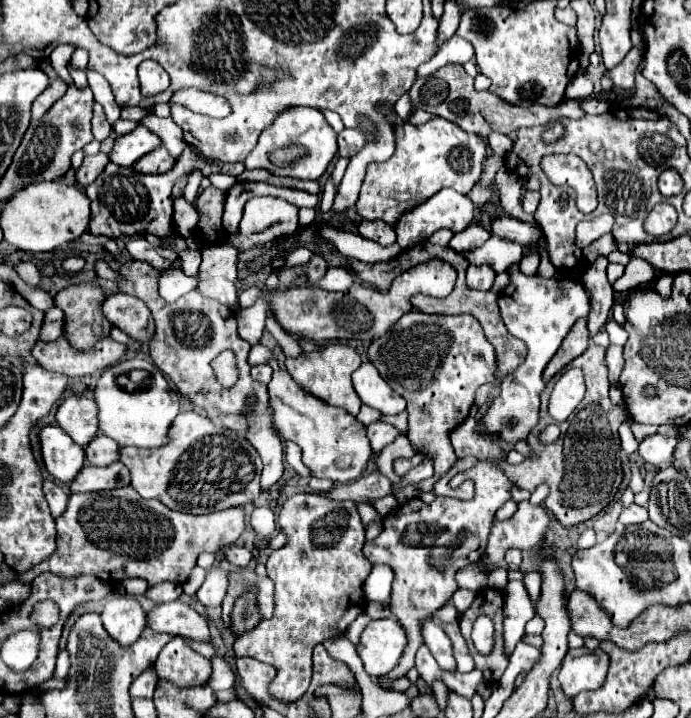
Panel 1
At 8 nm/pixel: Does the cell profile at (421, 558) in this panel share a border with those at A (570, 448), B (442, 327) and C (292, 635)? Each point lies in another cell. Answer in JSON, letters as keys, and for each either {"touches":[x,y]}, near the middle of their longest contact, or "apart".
{"A":{"touches":[507,476]},"B":{"touches":[450,440]},"C":{"touches":[365,555]}}

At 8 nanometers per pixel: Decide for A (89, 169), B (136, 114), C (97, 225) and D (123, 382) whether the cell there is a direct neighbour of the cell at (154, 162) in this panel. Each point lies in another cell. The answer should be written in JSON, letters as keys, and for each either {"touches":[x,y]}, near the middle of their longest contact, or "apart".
{"A":"apart","B":"apart","C":{"touches":[154,174]},"D":"apart"}

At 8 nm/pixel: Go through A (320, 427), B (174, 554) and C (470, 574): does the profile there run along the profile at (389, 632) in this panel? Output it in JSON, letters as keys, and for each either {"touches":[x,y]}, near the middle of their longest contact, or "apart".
{"A":"apart","B":"apart","C":"apart"}

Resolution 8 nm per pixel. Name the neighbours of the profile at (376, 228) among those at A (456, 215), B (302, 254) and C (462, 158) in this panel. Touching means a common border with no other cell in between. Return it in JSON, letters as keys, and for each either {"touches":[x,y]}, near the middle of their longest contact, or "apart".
{"A":{"touches":[395,233]},"B":"apart","C":{"touches":[377,219]}}

